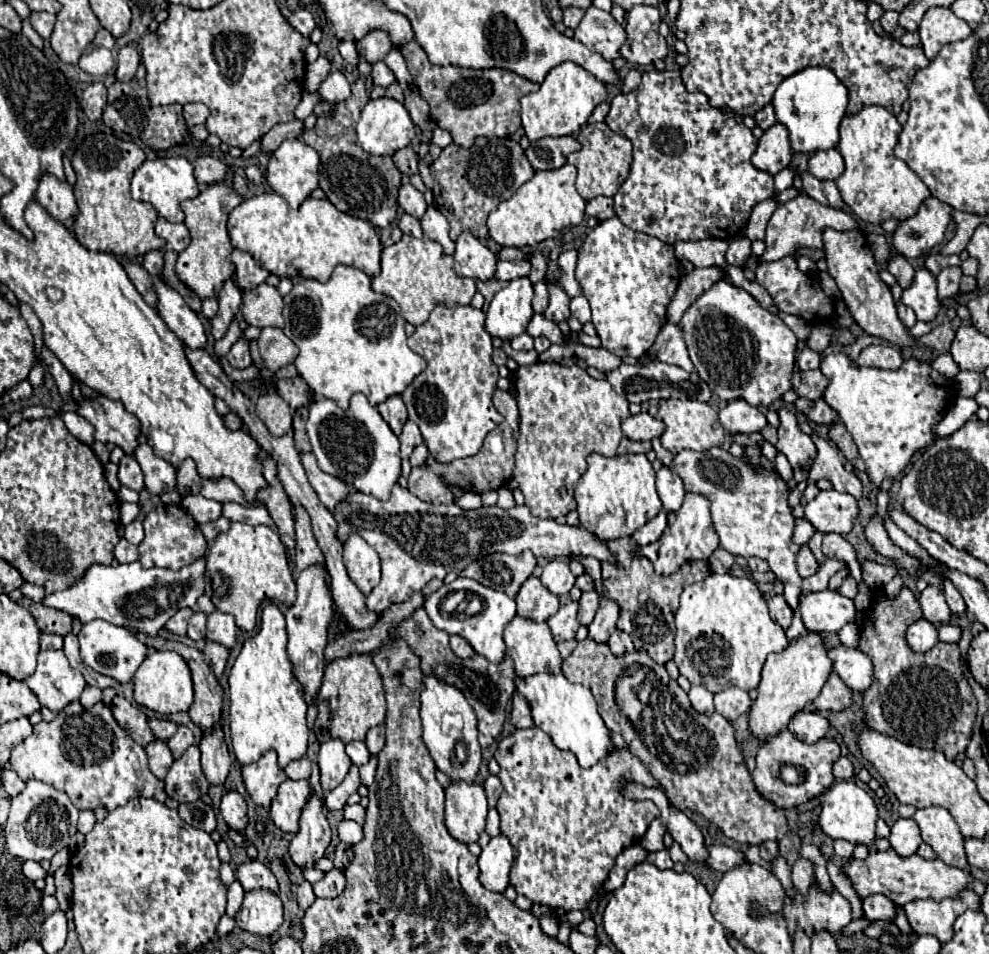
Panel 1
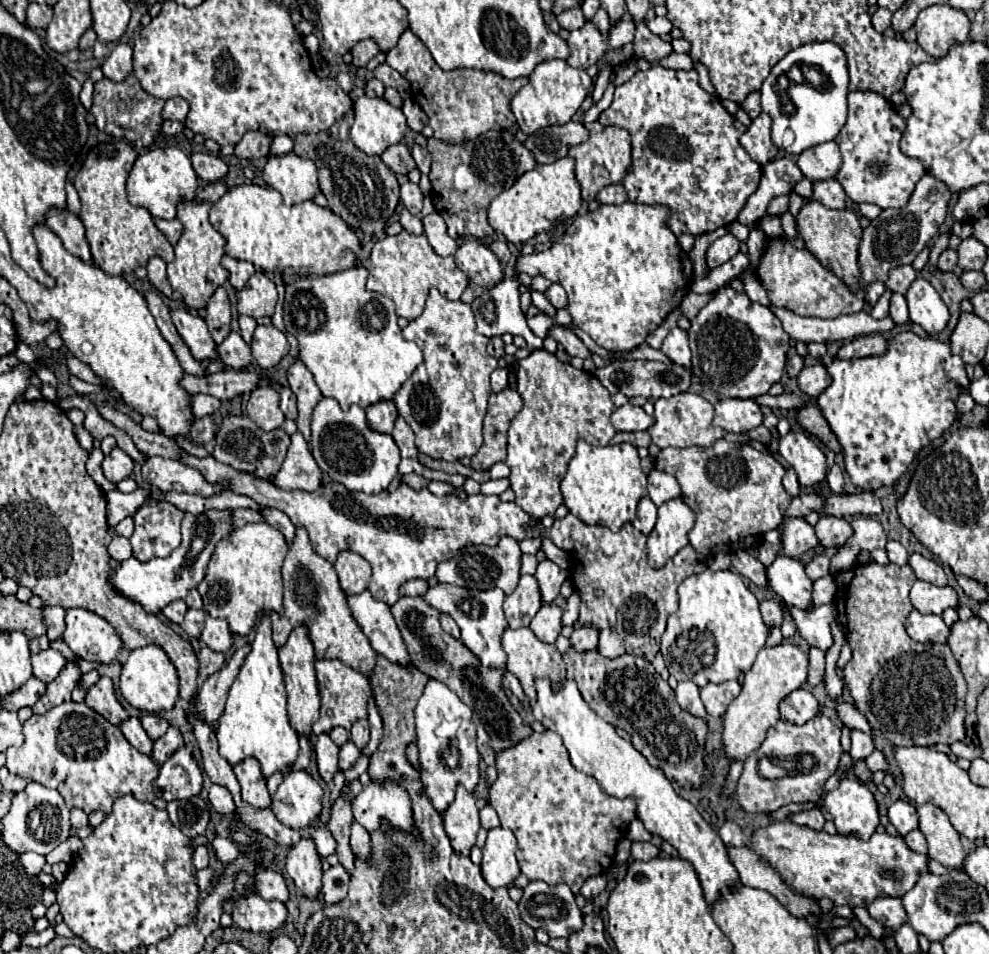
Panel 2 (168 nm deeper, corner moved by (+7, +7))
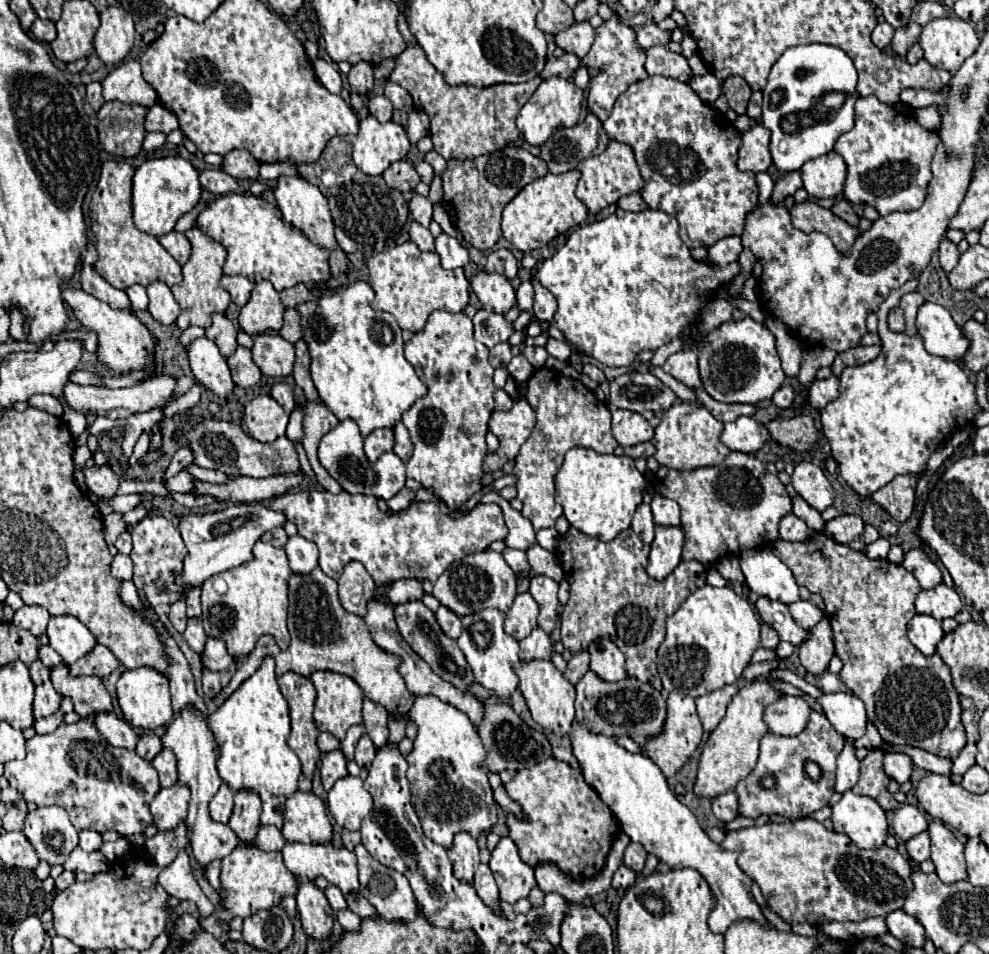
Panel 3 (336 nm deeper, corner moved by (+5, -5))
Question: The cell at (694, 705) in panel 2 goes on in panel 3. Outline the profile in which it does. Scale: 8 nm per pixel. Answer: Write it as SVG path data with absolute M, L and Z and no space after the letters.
M670 692L668 700L666 700L666 710L668 710L668 714L666 714L666 722L664 722L662 732L646 738L646 744L642 746L642 754L648 756L654 764L658 764L662 774L666 778L670 778L688 762L688 758L696 750L696 746L700 744L700 740L702 740L702 724L700 724L698 714L696 714L694 698L690 698L690 696Z

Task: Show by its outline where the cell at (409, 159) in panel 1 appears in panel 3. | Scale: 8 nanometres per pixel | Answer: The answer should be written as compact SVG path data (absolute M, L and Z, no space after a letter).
M400 160L400 162L394 162L384 174L382 178L386 180L386 184L394 190L400 190L402 194L406 192L412 192L418 184L420 184L420 176L416 174L414 166L406 160Z

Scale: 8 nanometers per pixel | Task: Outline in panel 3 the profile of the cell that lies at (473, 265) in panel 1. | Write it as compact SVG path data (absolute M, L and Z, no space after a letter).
M480 272L472 278L472 290L486 310L496 314L506 314L512 306L516 306L516 292L512 284L502 274Z

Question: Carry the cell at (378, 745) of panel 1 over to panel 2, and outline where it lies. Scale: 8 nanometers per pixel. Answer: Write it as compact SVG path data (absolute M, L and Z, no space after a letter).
M358 720L354 726L352 726L352 742L356 744L358 750L364 748L364 744L368 744L370 740L370 724L368 720Z

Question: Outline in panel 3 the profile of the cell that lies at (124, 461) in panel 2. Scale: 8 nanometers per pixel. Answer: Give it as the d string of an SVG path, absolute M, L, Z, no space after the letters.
M110 466L84 468L84 480L88 490L102 498L112 498L120 486L120 478Z

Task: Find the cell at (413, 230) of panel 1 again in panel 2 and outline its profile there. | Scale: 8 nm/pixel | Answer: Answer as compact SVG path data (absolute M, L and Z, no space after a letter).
M404 210L404 212L400 214L400 224L402 224L402 228L404 228L406 232L410 232L410 234L422 234L422 232L424 232L420 218L418 218L418 216L412 216L408 210Z

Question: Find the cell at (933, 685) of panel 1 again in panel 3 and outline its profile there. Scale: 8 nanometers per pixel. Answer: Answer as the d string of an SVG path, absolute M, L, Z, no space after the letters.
M816 532L804 542L788 542L776 538L772 542L772 548L776 556L792 570L794 580L800 586L806 586L810 592L822 596L832 626L836 656L844 664L840 670L840 678L848 686L848 690L866 704L868 720L878 728L884 742L910 744L916 748L924 748L936 756L954 760L966 746L966 734L960 722L960 702L950 680L950 670L938 654L924 656L906 636L906 624L916 614L916 594L922 590L914 574L910 574L904 566L892 564L890 560L872 560L864 552L838 544L824 532Z

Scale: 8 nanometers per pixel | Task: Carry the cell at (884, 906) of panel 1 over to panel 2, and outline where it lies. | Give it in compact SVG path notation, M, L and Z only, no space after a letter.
M888 896L876 898L872 904L868 904L868 912L876 922L880 922L882 926L892 928L892 930L896 930L904 922L908 922L900 898L888 898Z

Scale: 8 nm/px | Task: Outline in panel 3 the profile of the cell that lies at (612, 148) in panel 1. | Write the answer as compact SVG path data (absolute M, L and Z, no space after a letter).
M612 140L608 144L606 152L602 152L600 156L592 156L592 158L582 160L578 164L578 170L580 170L582 178L578 182L576 196L586 204L590 214L598 214L606 206L614 204L620 196L640 192L644 188L644 180L640 176L636 160L634 160L632 148L628 144L622 144L622 142L616 142L616 140Z

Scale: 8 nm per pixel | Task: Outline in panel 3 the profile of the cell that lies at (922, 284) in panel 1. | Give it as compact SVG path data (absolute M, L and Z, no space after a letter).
M922 304L916 318L918 334L924 340L926 350L932 356L940 356L946 360L962 360L968 352L968 338L962 334L962 330L952 320L950 312L942 308L940 304Z

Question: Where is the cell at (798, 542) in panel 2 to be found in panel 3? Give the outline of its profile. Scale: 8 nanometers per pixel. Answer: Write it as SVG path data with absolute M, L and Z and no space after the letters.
M792 512L786 514L780 520L780 538L790 540L790 542L798 542L798 540L808 540L808 536L814 534L814 530L810 530L798 516L794 516Z

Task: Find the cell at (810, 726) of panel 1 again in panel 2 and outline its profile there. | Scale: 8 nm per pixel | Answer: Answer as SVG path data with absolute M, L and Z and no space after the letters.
M798 688L790 696L786 696L780 702L780 716L788 720L790 724L802 726L808 720L812 720L818 714L818 700L812 696L812 692Z

